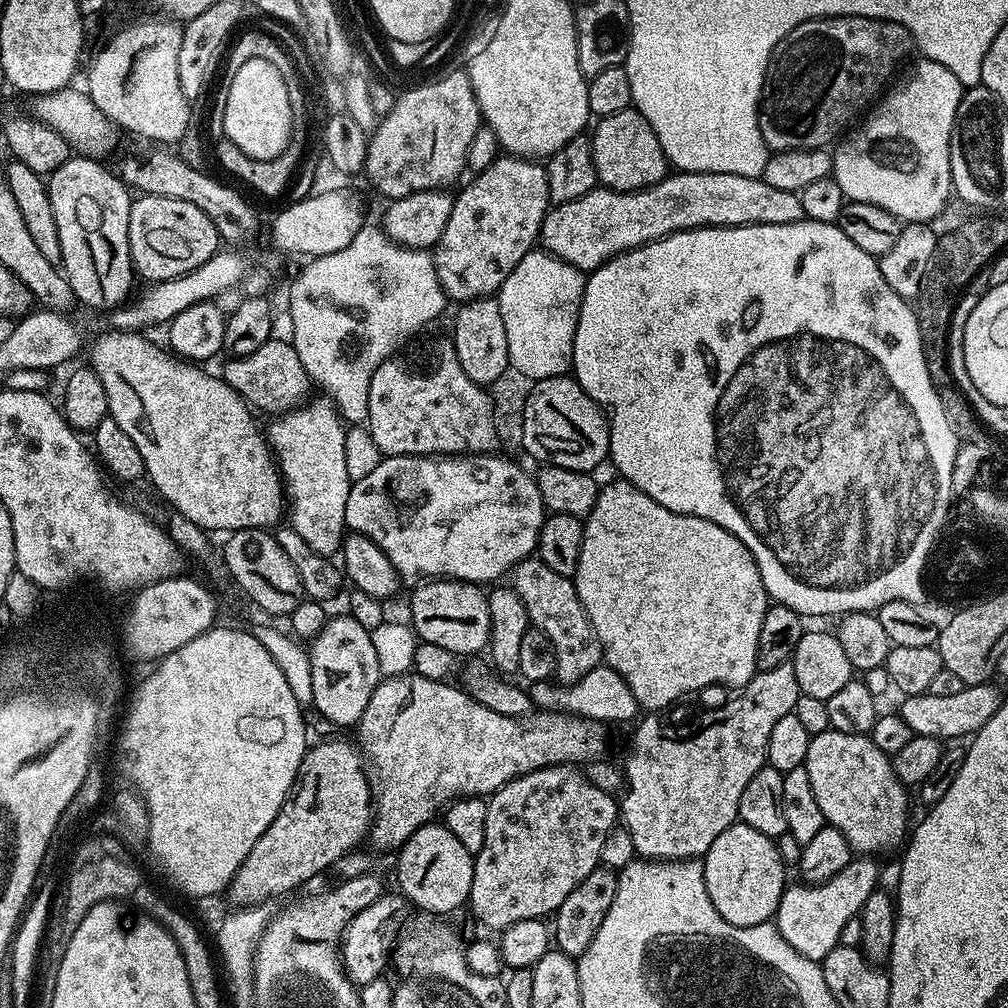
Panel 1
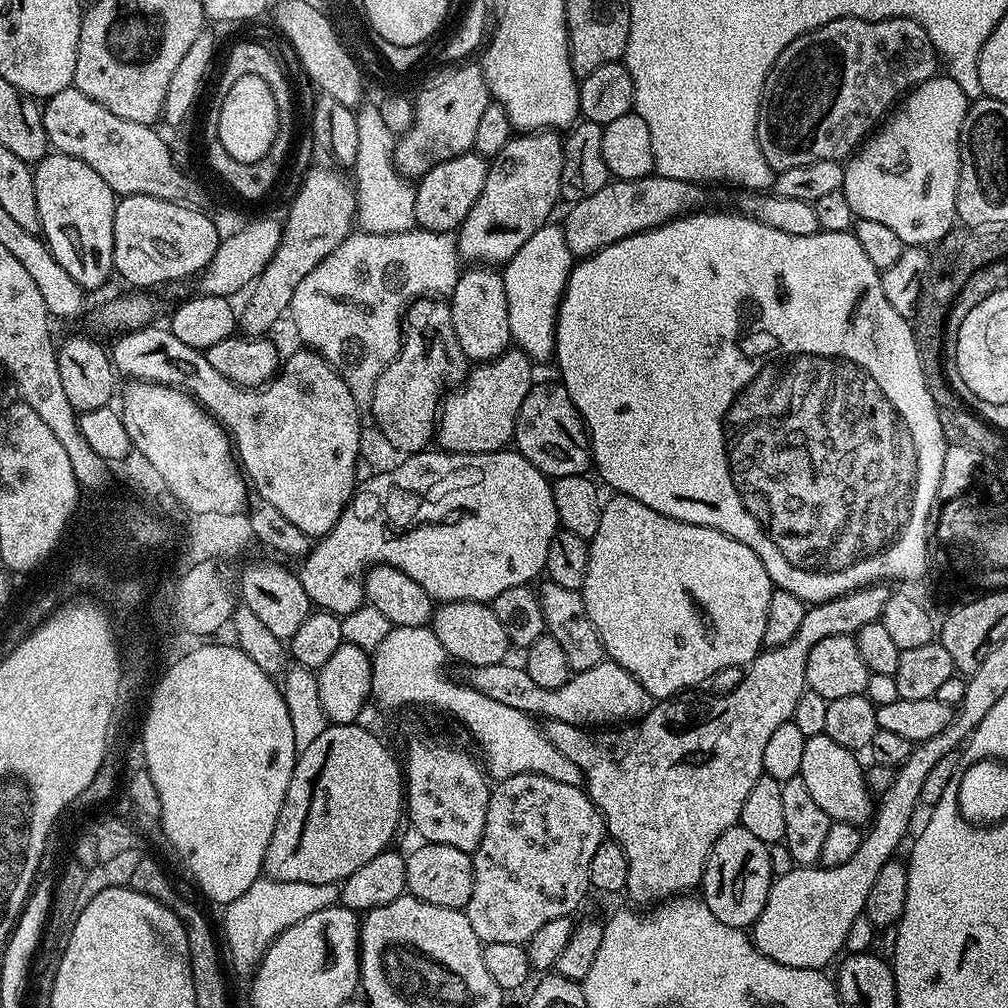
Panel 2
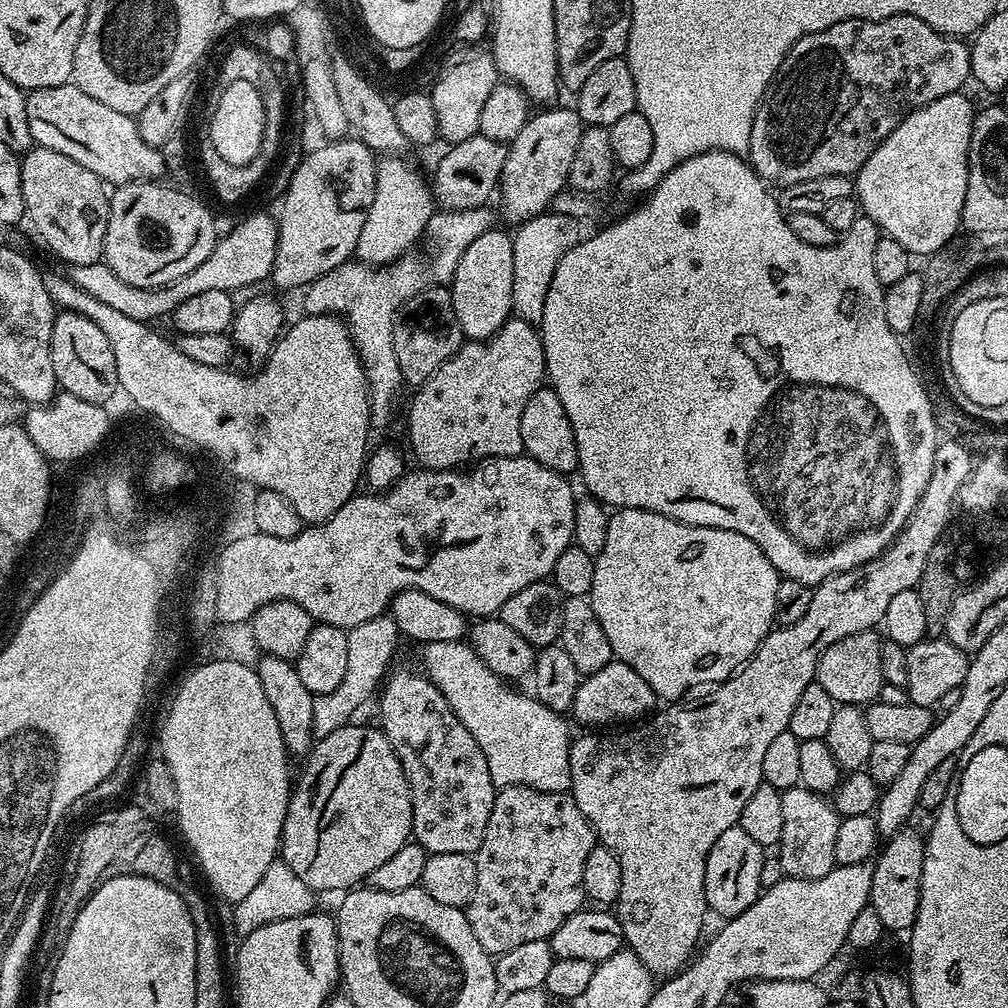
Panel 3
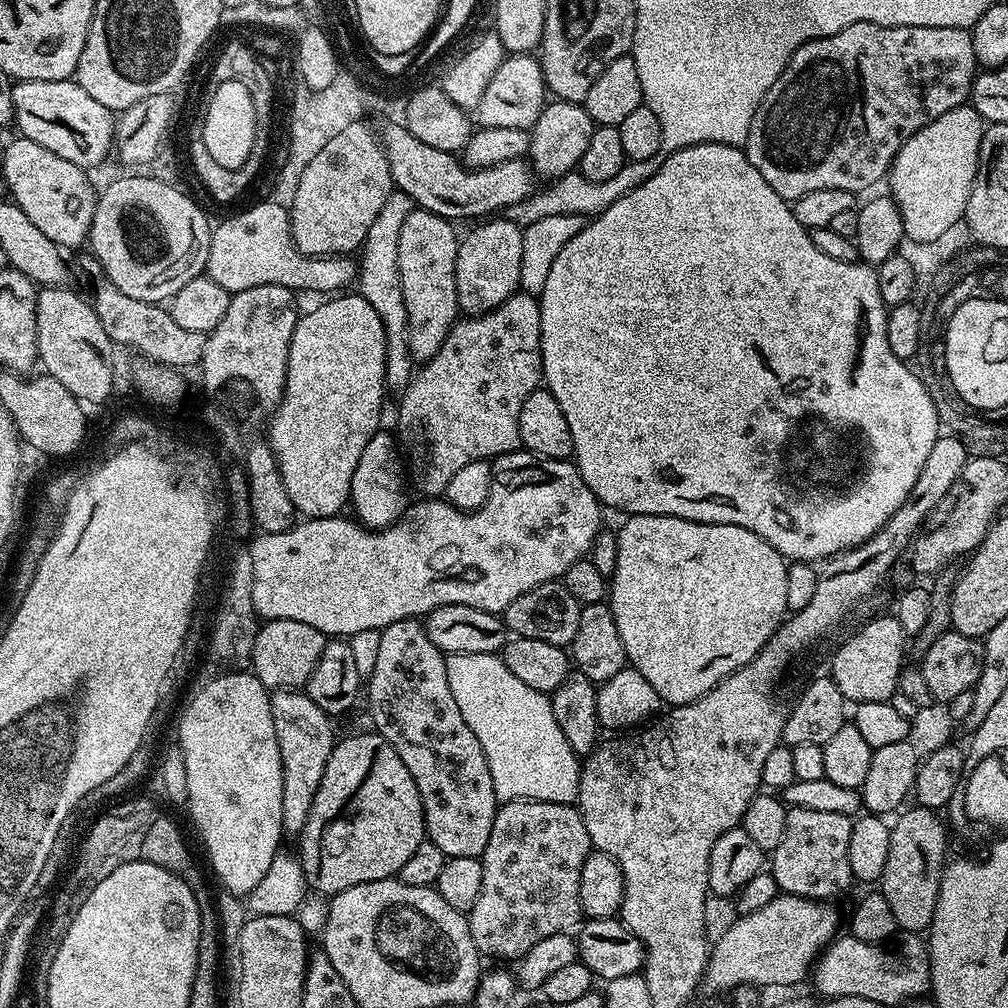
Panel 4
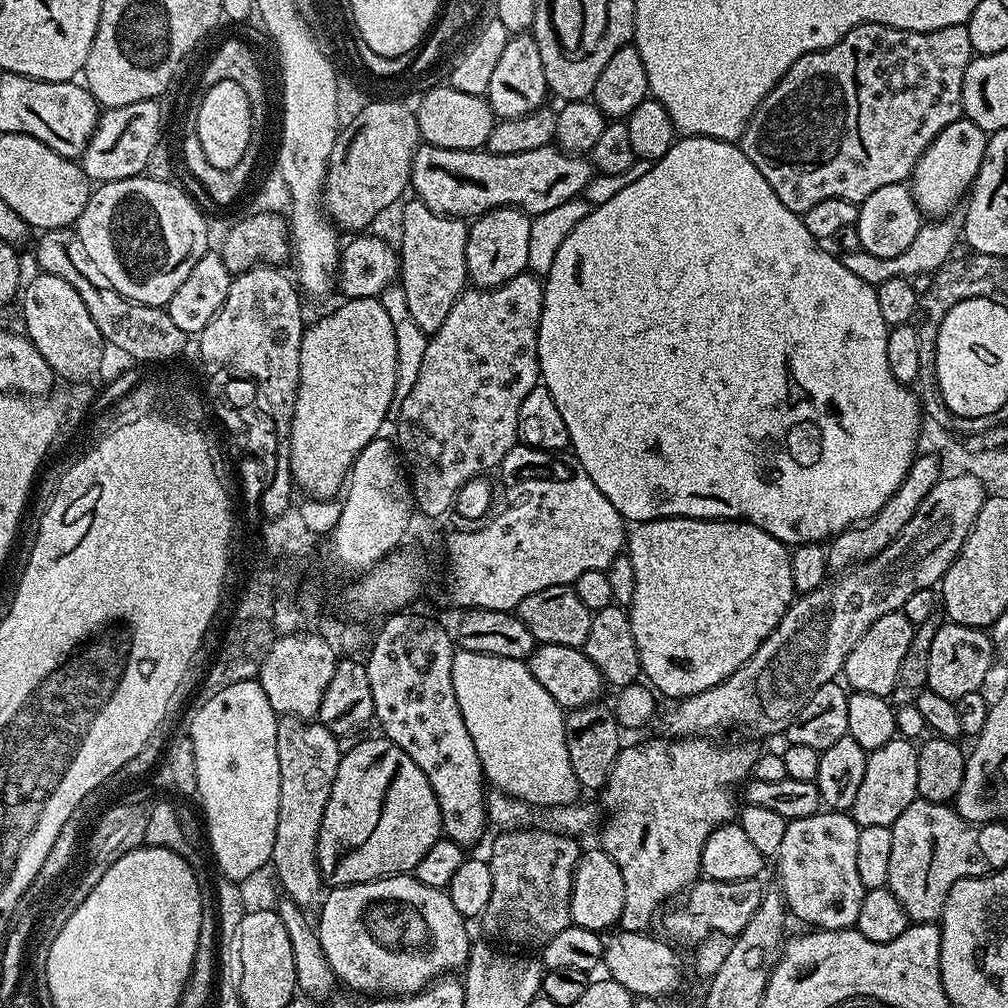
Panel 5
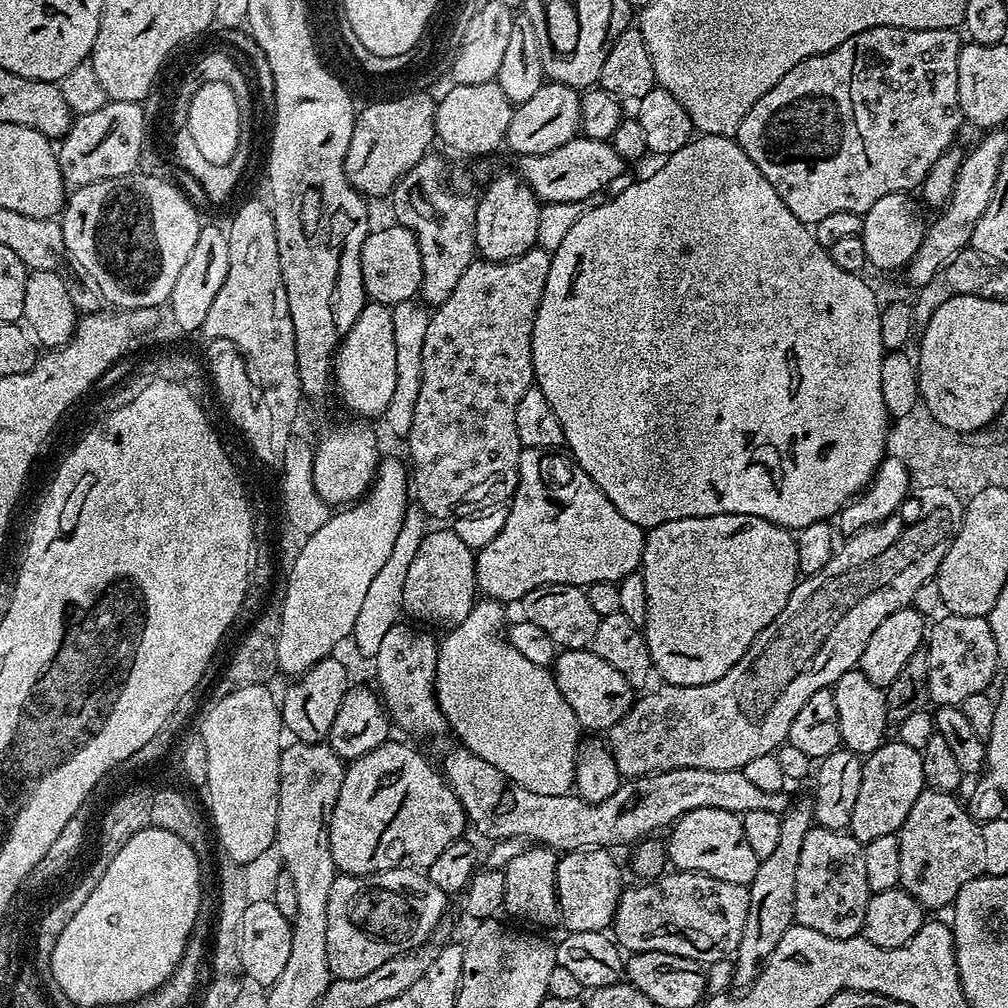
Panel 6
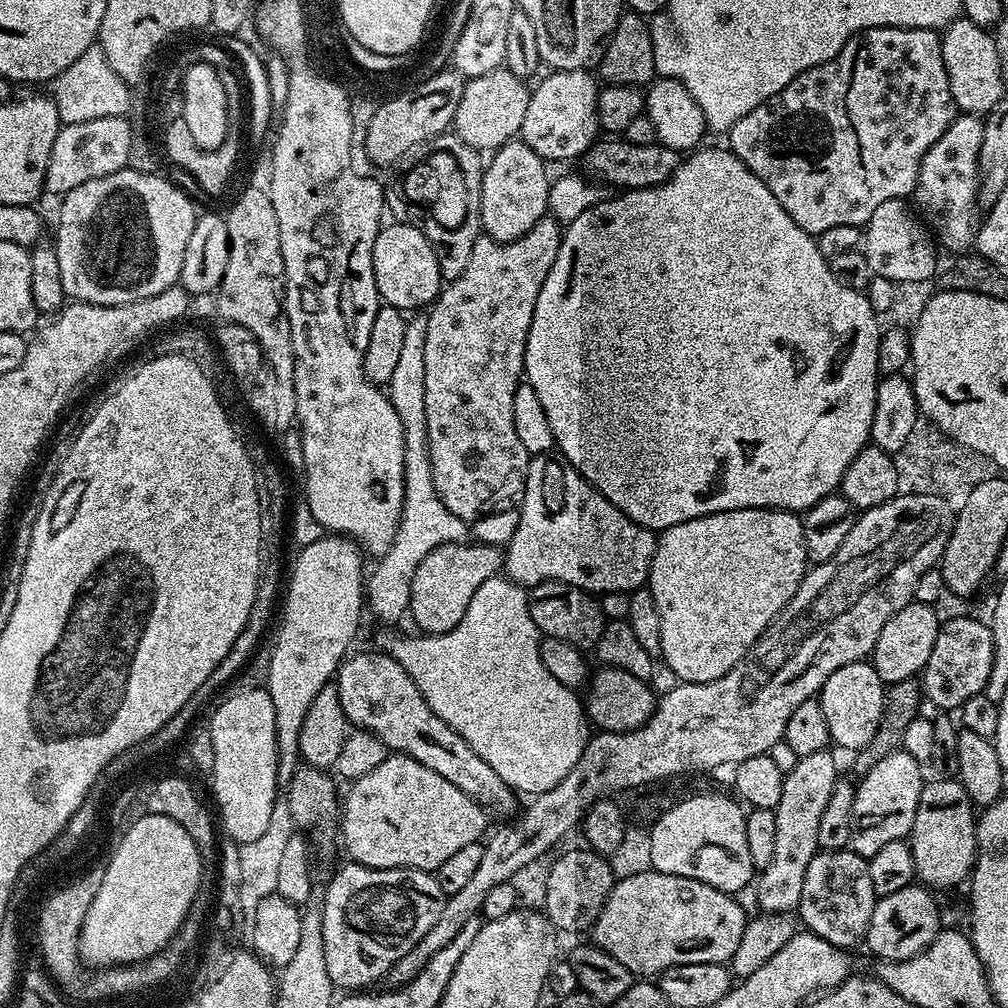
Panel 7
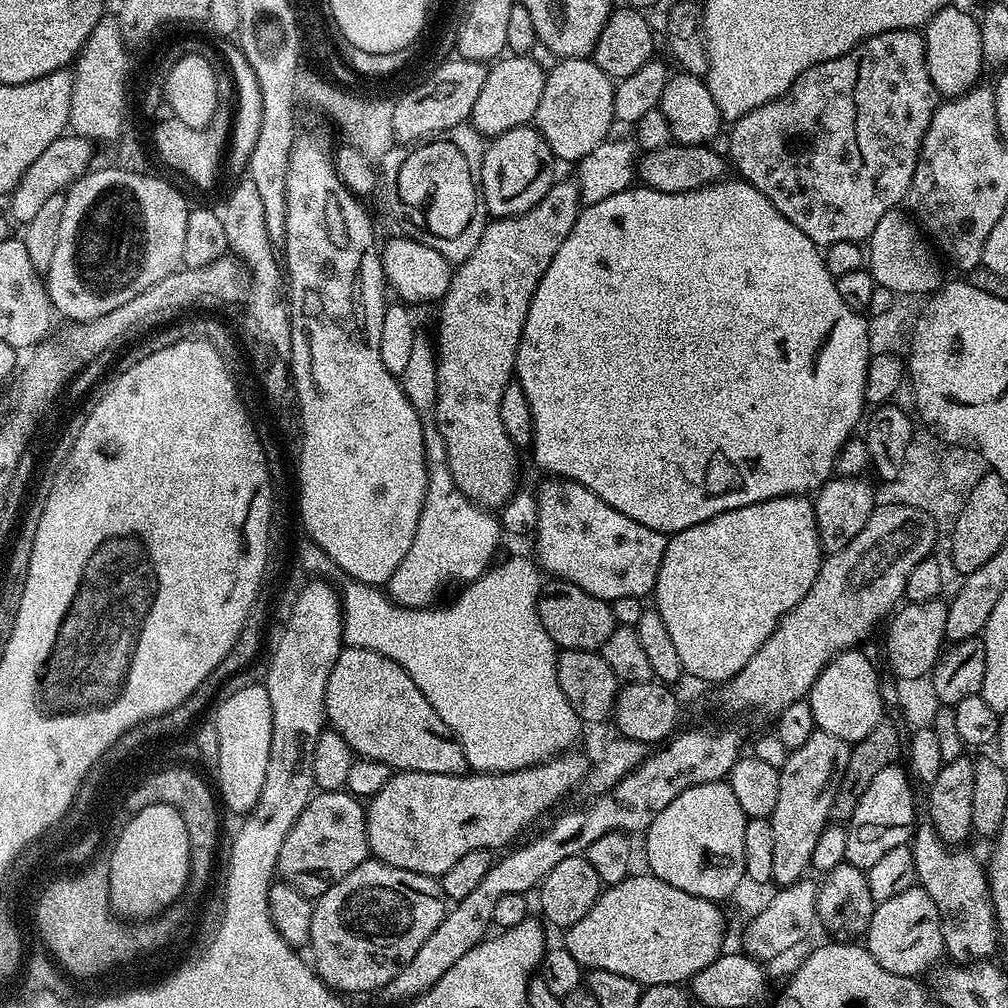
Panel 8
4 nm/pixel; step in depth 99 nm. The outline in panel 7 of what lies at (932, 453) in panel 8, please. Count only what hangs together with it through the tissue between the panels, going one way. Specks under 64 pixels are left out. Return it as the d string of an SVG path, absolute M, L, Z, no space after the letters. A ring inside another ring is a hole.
M927 422L916 423L914 430L910 430L906 446L902 446L902 450L895 453L894 459L904 492L937 496L954 510L959 510L966 498L970 498L974 486L982 486L982 482L994 475L991 460L954 443L945 432Z

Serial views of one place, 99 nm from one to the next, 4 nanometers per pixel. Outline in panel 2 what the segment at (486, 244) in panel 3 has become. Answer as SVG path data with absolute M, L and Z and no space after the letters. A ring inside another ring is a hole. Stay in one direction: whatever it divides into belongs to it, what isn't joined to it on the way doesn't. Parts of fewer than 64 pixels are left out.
M472 266L461 271L450 303L454 334L458 334L458 346L462 346L469 361L492 360L508 351L512 335L510 314L506 310L506 286L503 275L495 267Z

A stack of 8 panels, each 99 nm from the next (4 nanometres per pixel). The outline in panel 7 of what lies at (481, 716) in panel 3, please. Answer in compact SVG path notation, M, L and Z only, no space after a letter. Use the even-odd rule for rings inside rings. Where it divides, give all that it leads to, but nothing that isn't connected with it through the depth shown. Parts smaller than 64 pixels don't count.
M504 574L490 577L473 594L470 606L467 607L466 614L458 622L458 626L454 626L452 630L446 633L415 635L388 636L382 644L383 651L393 656L404 667L406 674L410 674L410 678L418 686L422 698L426 698L430 710L434 710L434 714L438 714L438 718L442 718L442 722L446 722L446 726L454 729L467 742L470 750L474 750L474 754L478 754L478 758L482 758L482 762L486 762L497 772L498 778L502 778L502 782L509 784L517 793L528 792L527 794L532 796L540 796L546 790L554 790L554 786L558 786L558 782L562 782L562 778L566 778L566 774L570 774L570 770L574 770L574 762L578 762L578 758L582 758L582 750L588 745L590 739L590 731L588 732L590 721L581 697L579 700L576 697L579 695L573 689L562 686L562 682L558 682L558 678L554 678L554 674L550 674L550 670L542 662L542 654L540 653L542 634L538 630L534 618L530 618L528 592L521 585L515 584Z

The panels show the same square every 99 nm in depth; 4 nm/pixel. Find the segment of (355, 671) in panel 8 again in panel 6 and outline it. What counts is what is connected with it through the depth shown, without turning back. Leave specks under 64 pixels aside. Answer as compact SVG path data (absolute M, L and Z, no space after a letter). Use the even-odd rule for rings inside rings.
M455 746L444 756L442 775L454 790L464 808L469 825L472 824L488 839L535 842L557 854L583 848L616 850L619 844L635 845L656 834L659 828L667 829L680 817L699 808L726 810L743 814L750 810L774 810L781 814L790 807L789 793L767 792L754 786L746 774L734 770L702 770L701 768L675 768L638 776L631 782L621 783L610 798L601 804L591 804L575 794L534 794L526 786L518 786L498 766L490 766L469 748Z

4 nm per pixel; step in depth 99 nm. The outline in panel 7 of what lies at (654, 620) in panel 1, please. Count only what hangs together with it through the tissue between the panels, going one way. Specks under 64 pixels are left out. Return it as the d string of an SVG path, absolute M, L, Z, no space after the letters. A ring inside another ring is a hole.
M743 508L699 516L659 533L647 587L654 594L662 622L660 656L677 681L714 682L756 645L756 640L787 606L810 567L803 519L778 508Z

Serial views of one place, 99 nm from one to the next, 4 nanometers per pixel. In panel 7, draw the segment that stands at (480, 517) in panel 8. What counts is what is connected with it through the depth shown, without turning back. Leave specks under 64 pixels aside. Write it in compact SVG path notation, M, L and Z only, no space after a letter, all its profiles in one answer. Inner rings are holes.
M416 314L406 326L406 338L402 338L402 351L394 374L386 385L388 401L394 406L402 421L404 434L404 506L400 525L396 527L390 550L379 557L374 572L369 573L365 585L366 606L380 621L392 624L409 611L412 579L420 562L431 550L444 543L461 543L470 536L469 525L454 514L436 494L432 473L432 459L428 449L426 426L426 326L427 315Z

